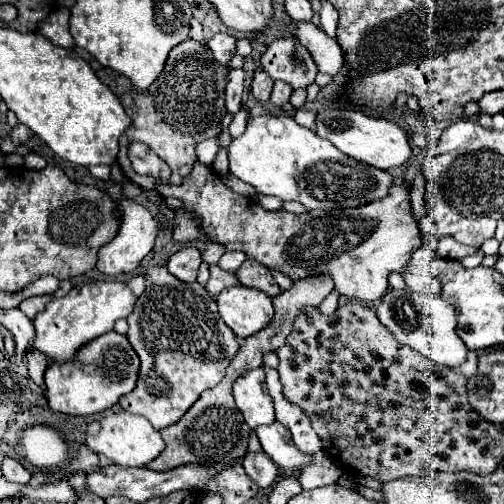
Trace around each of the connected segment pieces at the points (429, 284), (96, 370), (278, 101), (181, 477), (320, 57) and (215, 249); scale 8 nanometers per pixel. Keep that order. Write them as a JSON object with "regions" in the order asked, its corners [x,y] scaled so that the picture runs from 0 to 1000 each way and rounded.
{"regions":[[[[806,534],[798,542],[798,550],[802,550],[806,565],[825,581],[841,581],[841,585],[857,585],[857,589],[873,585],[873,558],[865,550],[857,550],[849,538]]],[[[214,657],[151,696],[151,708],[127,720],[103,720],[91,732],[91,792],[99,812],[135,823],[183,823],[218,812],[242,780],[258,780],[274,756],[278,712],[250,665]]],[[[548,161],[544,165],[544,177],[540,177],[540,188],[536,188],[536,204],[544,212],[560,212],[563,204],[575,200],[575,188],[579,188],[579,177],[571,165],[563,161]]],[[[214,923],[206,931],[194,931],[190,938],[175,942],[175,966],[179,974],[190,974],[202,990],[210,986],[226,986],[226,982],[242,982],[254,986],[270,998],[294,994],[302,986],[325,986],[337,982],[353,970],[377,970],[377,966],[393,966],[401,970],[413,954],[413,946],[425,946],[425,935],[413,935],[409,927],[397,923],[357,923],[349,931],[337,935],[302,935],[294,927],[242,927],[242,923]]],[[[583,46],[579,62],[583,73],[595,73],[595,81],[611,89],[611,101],[619,105],[635,145],[667,149],[675,141],[675,133],[683,129],[683,101],[639,58],[631,58],[623,46],[603,46],[603,50]]],[[[409,474],[409,490],[405,490],[405,498],[401,498],[401,514],[405,514],[413,526],[429,526],[433,514],[437,514],[444,502],[448,502],[444,486]]]]}

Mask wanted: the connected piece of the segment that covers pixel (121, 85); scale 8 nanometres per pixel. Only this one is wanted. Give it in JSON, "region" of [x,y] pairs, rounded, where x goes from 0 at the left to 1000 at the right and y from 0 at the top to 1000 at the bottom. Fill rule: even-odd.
{"region":[[[369,77],[337,101],[329,133],[290,181],[270,177],[250,153],[238,153],[222,137],[194,137],[190,149],[242,200],[250,224],[262,232],[262,248],[238,272],[234,327],[242,331],[246,347],[282,375],[306,375],[306,355],[274,347],[250,308],[254,284],[274,276],[337,327],[337,363],[357,367],[389,323],[389,288],[409,276],[409,264],[437,264],[437,244],[448,228],[444,177],[452,165],[452,137],[425,117],[421,101],[409,89],[385,77]]]}

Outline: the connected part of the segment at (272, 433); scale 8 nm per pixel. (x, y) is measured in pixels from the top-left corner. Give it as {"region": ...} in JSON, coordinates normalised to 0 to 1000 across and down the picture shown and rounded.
{"region":[[[552,835],[540,843],[524,843],[516,851],[504,855],[512,863],[512,875],[524,891],[524,899],[552,923],[563,931],[595,931],[599,923],[615,919],[615,903],[599,903],[587,899],[579,871],[571,867],[571,851],[563,851],[563,843],[556,843]]]}

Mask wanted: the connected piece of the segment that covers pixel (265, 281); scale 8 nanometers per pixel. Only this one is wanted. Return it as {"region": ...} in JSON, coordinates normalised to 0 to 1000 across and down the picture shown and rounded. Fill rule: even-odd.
{"region":[[[488,514],[476,534],[468,538],[472,554],[480,565],[488,569],[500,569],[500,573],[512,573],[520,581],[528,581],[532,589],[544,589],[556,581],[552,565],[540,558],[540,546],[536,546],[536,534],[516,526],[512,518],[500,518],[500,514]]]}

